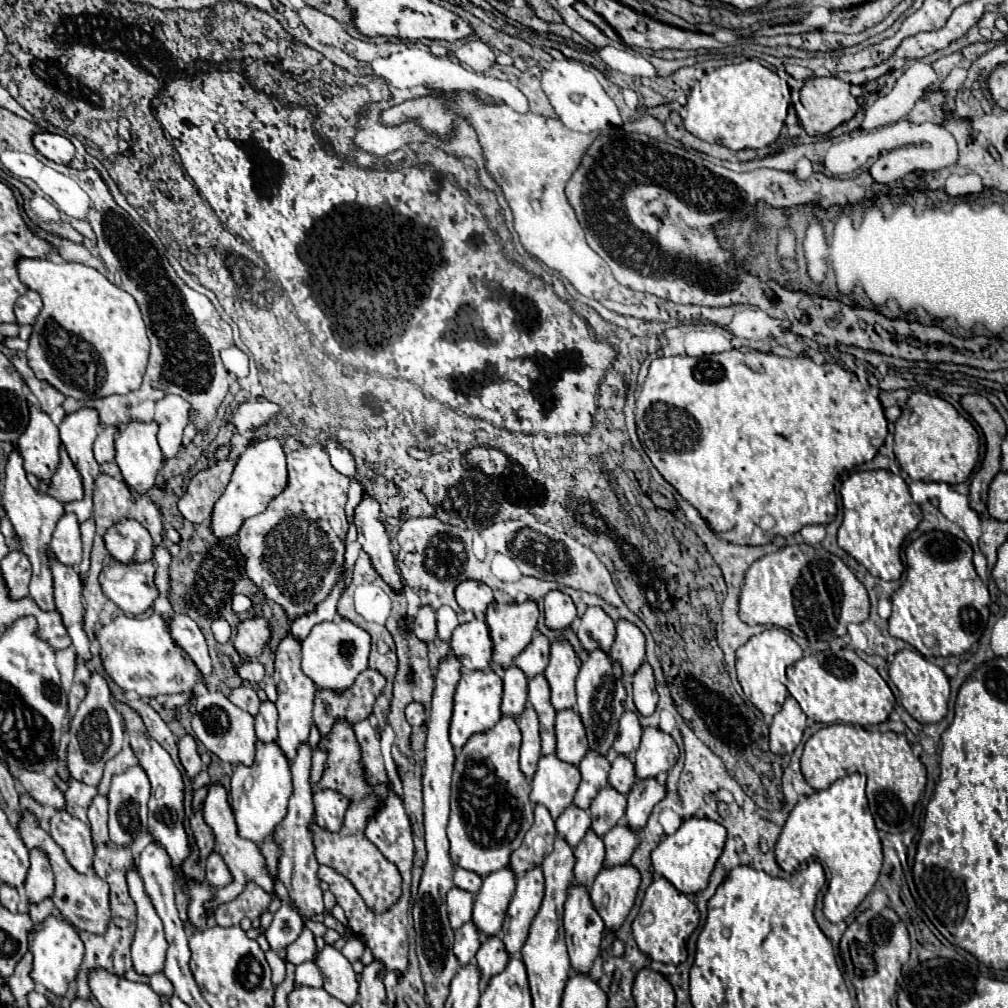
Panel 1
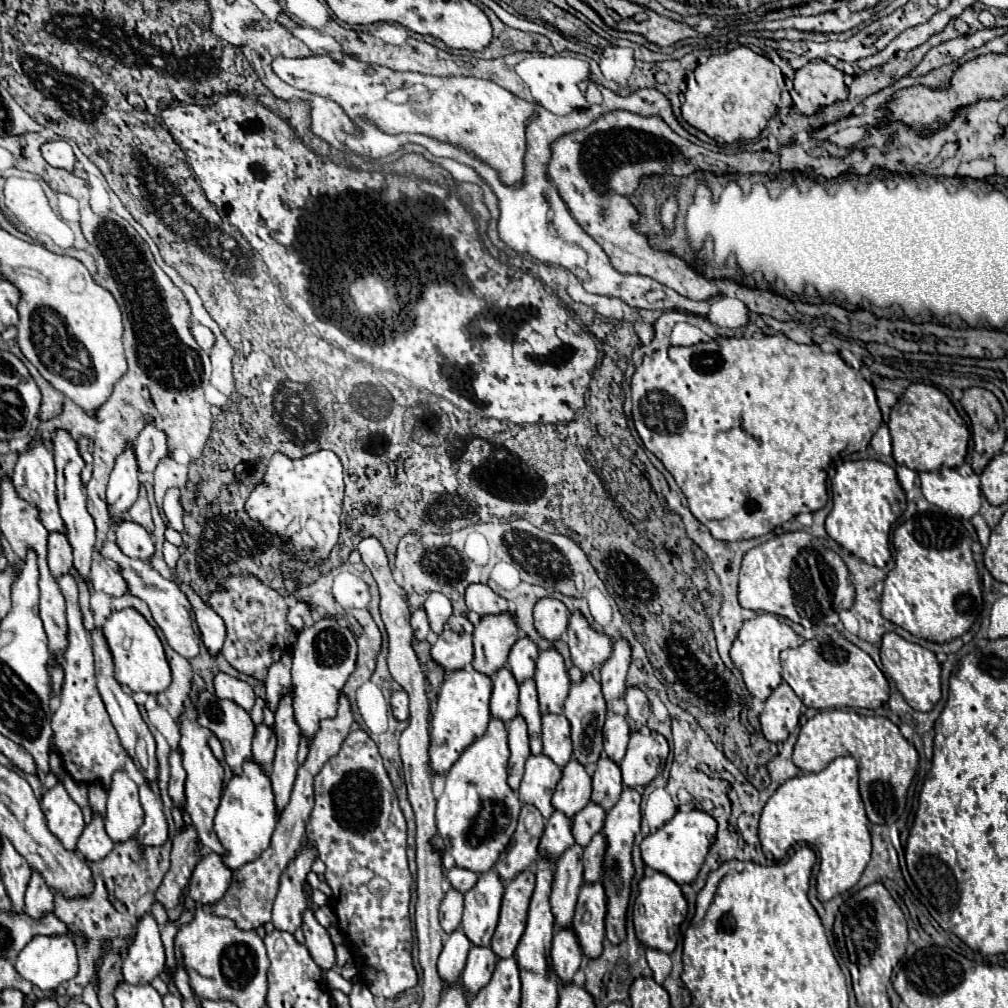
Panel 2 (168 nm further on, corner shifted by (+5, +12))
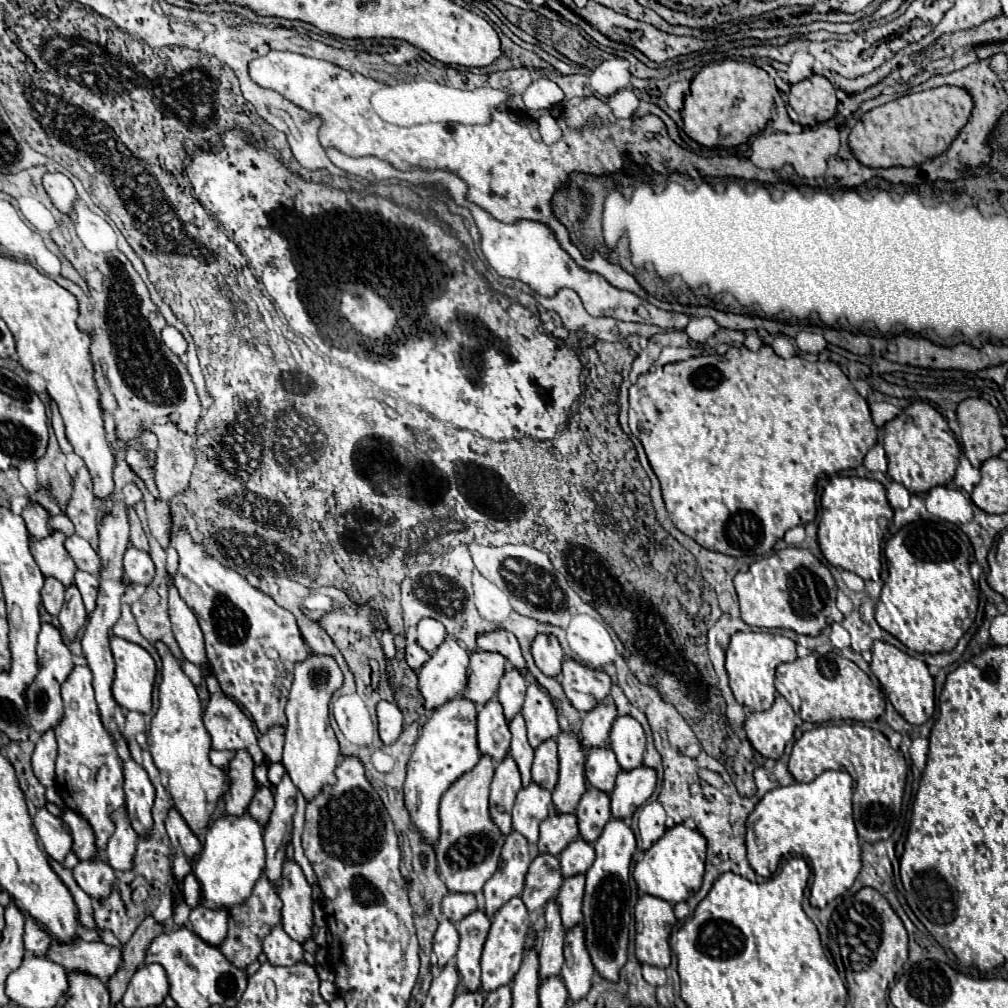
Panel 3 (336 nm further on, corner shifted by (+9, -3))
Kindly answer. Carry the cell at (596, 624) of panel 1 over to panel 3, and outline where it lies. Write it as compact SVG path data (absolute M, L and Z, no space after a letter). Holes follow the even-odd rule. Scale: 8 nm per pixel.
M573 658L563 660L563 670L559 680L567 698L579 712L587 712L599 700L605 700L611 688L607 672L579 664Z

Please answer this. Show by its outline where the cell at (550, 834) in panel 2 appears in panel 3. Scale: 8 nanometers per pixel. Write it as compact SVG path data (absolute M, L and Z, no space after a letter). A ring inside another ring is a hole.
M539 852L529 864L521 900L525 902L527 910L533 912L537 908L543 908L557 894L561 884L563 874L559 868L559 858L551 856L549 852Z

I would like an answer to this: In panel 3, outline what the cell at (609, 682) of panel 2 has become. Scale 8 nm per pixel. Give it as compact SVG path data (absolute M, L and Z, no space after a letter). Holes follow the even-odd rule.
M611 700L597 702L595 708L591 708L583 716L583 722L581 722L583 744L587 744L587 748L605 746L615 718L617 718L617 706L615 706L615 702L611 702Z

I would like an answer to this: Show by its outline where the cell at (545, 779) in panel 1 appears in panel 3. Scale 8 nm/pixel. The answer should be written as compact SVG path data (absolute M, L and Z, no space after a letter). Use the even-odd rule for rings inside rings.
M537 782L521 788L513 806L513 828L521 832L529 844L539 840L539 824L551 808L551 792Z

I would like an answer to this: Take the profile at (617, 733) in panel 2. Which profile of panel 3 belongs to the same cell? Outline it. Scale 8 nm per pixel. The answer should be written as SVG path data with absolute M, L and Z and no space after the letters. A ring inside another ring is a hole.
M609 746L591 748L591 754L587 758L587 768L585 768L585 776L591 786L603 792L611 792L615 788L615 776L619 770L621 768L615 758L615 752Z

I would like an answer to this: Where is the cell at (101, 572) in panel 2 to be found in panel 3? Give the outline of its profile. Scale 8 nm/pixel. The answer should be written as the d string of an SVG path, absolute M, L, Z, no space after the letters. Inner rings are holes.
M75 572L75 584L83 596L83 604L87 608L87 612L91 614L95 610L95 602L97 602L97 594L99 594L99 576L91 576L89 572Z

